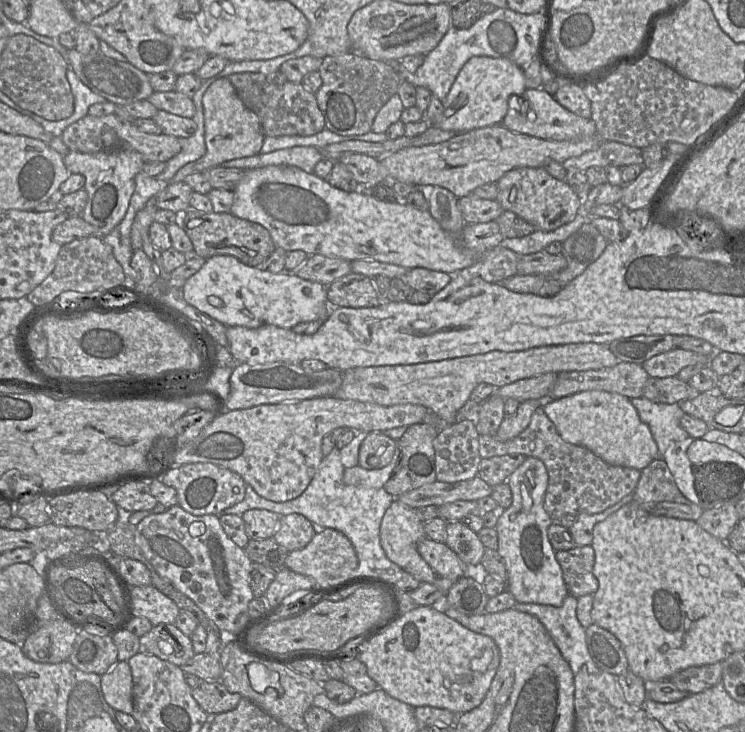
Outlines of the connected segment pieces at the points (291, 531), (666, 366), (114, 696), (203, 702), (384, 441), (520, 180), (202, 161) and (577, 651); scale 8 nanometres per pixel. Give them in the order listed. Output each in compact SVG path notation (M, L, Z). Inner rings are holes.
M292 513L281 516L273 538L280 546L291 552L304 548L315 534L312 522L301 514Z
M675 347L674 349L651 357L642 367L651 378L676 376L688 365L709 365L710 356Z
M118 661L101 675L101 687L106 702L115 710L133 712L133 679L128 661Z
M203 681L199 687L192 689L192 696L208 715L233 710L242 698L238 693L229 692L221 681Z
M369 432L360 445L358 465L367 470L380 469L388 465L394 455L395 440L384 432Z
M543 167L514 168L505 173L497 182L498 194L496 200L503 210L512 211L531 225L535 230L553 231L572 221L582 211L582 198L577 195L566 181L552 177Z
M227 77L219 78L210 85L203 95L202 105L206 153L180 168L168 184L184 181L188 175L221 166L227 161L260 153L265 135L259 118L244 105Z
M568 594L560 607L517 602L513 608L539 619L568 662L573 674L578 673L582 667L586 667L590 674L601 671L589 653L586 629L577 619L576 597Z

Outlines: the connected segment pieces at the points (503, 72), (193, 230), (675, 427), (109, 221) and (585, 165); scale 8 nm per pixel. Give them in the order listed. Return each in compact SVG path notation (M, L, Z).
M487 56L472 57L463 65L442 101L441 118L430 126L460 134L501 124L508 111L510 96L521 96L526 89L523 69L510 60Z
M188 209L185 213L176 213L176 223L190 238L195 254L205 259L216 255L229 255L247 266L257 267L265 262L276 248L266 228L258 223L238 218L230 212L204 213Z
M641 396L630 399L642 422L648 425L662 458L667 447L675 441L686 439L689 434L681 427L684 415L679 404L656 403Z
M120 148L92 154L69 151L63 159L70 173L85 177L84 190L88 199L81 216L96 227L95 236L107 236L125 217L135 190L135 176L142 171L144 158L135 150Z
M603 141L598 148L571 157L562 163L566 171L569 168L576 168L583 172L594 166L620 168L630 164L643 165L642 149L616 141Z

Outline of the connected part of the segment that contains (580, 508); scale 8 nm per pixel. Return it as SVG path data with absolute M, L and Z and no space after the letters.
M541 407L533 412L527 428L513 439L499 441L495 436L479 435L478 441L481 459L522 454L543 462L548 474L543 506L552 522L566 514L600 513L633 494L640 479L639 470L608 464L585 447L564 441Z

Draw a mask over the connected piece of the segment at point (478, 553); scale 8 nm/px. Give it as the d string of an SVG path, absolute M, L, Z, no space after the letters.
M460 521L448 522L446 532L446 545L457 554L467 567L480 564L485 547L477 533Z

